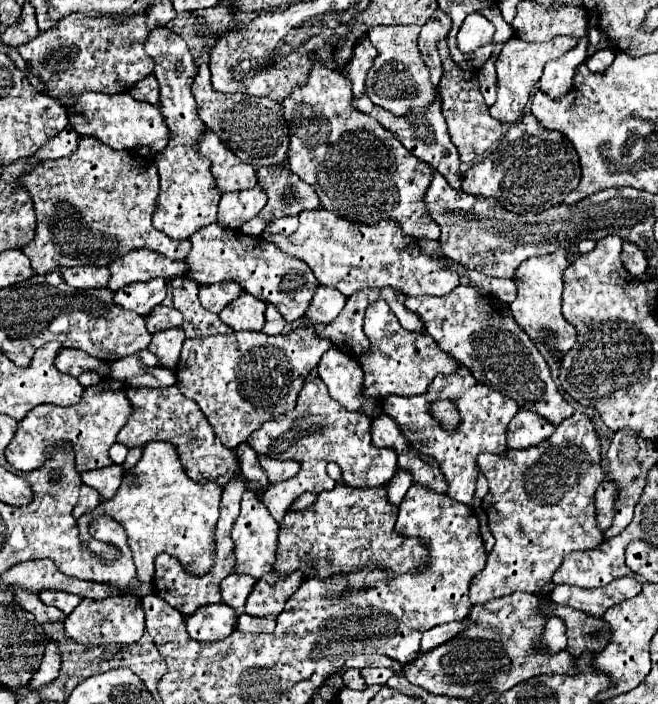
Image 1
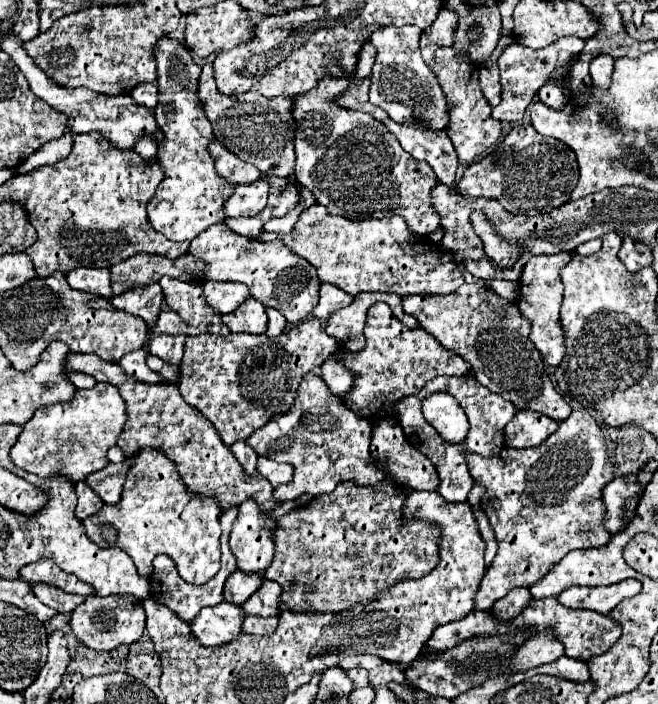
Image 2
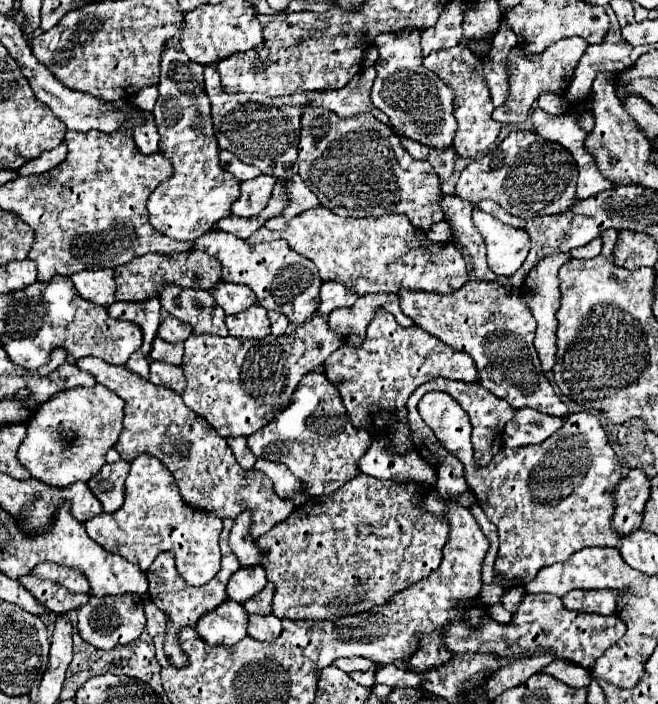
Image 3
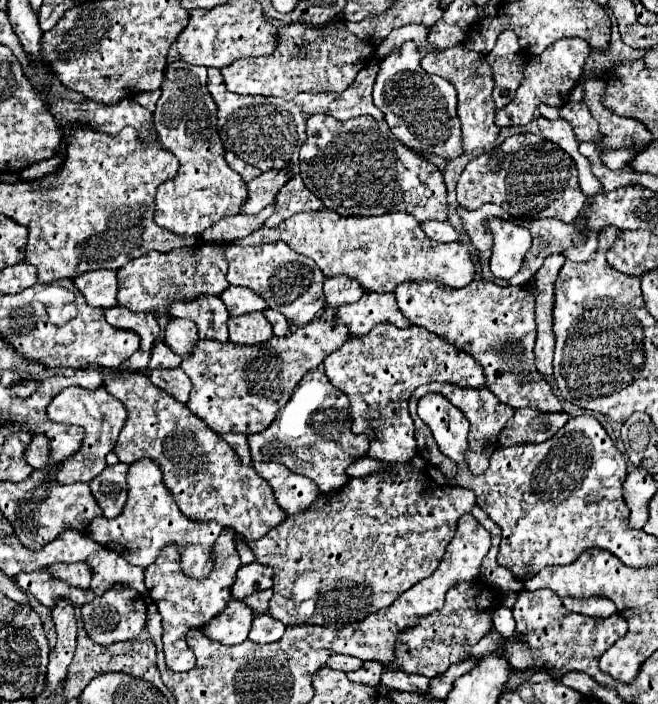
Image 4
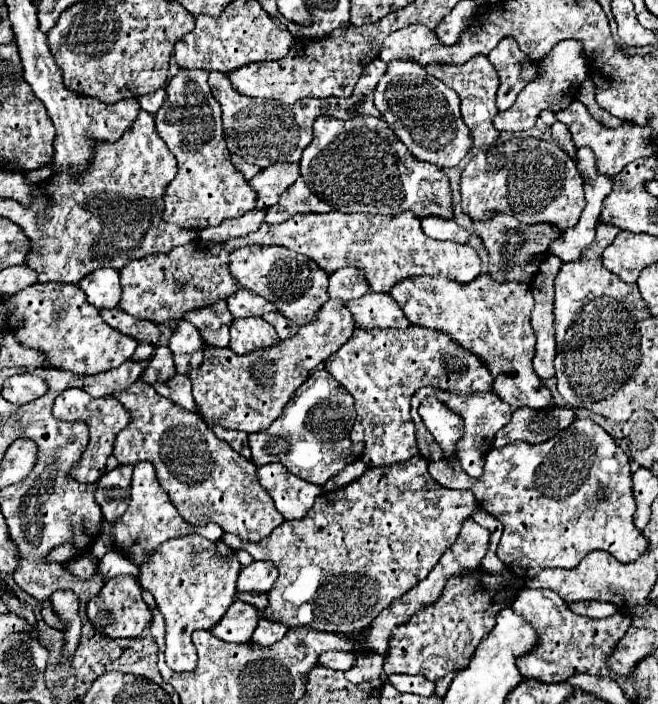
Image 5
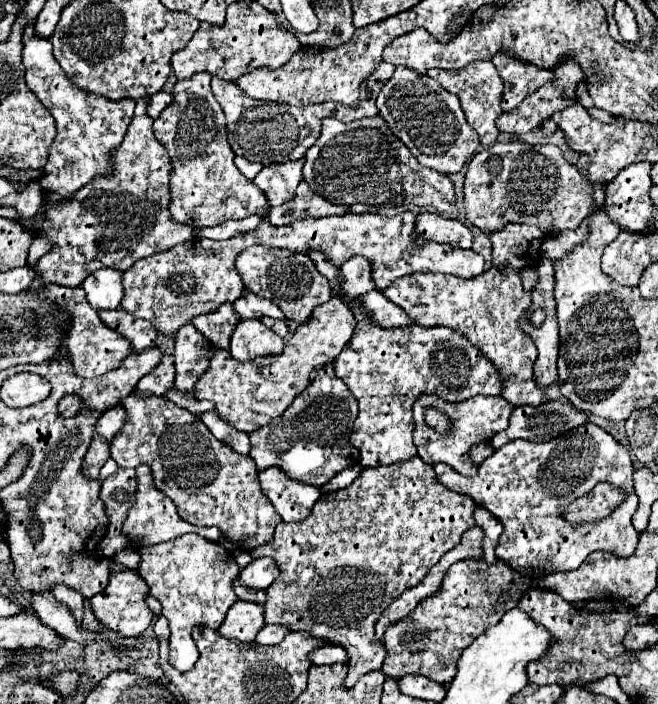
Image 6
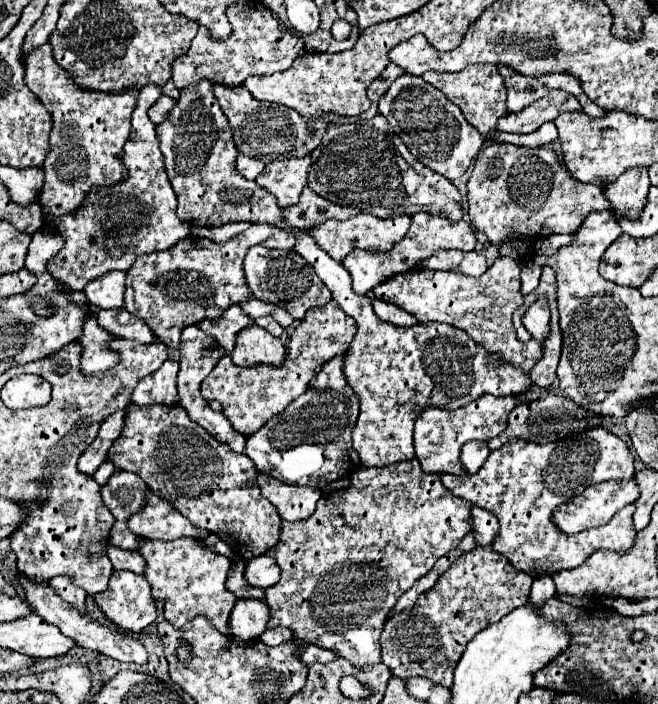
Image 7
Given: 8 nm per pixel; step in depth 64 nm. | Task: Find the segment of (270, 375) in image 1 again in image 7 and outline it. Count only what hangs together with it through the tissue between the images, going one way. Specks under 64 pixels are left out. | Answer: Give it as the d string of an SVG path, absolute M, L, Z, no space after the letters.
M330 300L320 308L310 308L310 312L304 316L304 320L290 338L284 364L256 364L252 368L240 368L232 364L230 356L226 354L200 384L200 394L204 396L204 400L218 400L222 404L222 414L230 420L230 424L240 434L250 436L258 428L262 428L272 416L280 414L292 400L302 396L316 368L326 364L330 358L344 354L354 334L356 322L352 320L352 316L344 314L344 310L334 300Z

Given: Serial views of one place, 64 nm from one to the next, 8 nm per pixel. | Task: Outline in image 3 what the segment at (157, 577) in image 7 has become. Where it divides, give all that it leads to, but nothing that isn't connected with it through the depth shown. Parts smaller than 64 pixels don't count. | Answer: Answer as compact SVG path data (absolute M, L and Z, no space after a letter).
M222 520L222 522L224 522L224 530L222 530L222 534L220 534L222 568L220 568L218 576L212 578L208 584L204 584L204 586L200 586L200 588L194 588L194 586L186 584L186 582L182 580L182 576L178 574L176 566L174 566L174 556L168 554L168 552L166 552L166 554L160 554L160 556L152 562L152 566L148 568L148 572L146 572L148 584L150 584L150 590L148 590L148 592L150 592L152 602L154 602L162 612L166 612L168 618L170 618L168 636L166 636L166 642L164 642L164 650L166 650L166 656L168 656L168 658L172 660L172 664L176 664L176 666L184 666L184 664L186 664L186 656L184 656L184 652L182 652L180 646L178 646L176 632L178 632L182 626L194 626L202 614L206 614L206 612L218 608L218 606L226 600L226 584L228 584L230 576L240 568L238 558L232 554L230 546L228 546L228 534L230 534L230 528L232 528L234 520Z

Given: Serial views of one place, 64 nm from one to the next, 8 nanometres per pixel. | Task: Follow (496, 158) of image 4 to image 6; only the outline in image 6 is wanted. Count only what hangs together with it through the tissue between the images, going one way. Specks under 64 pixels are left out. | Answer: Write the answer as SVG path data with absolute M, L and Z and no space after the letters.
M520 140L482 148L468 164L464 180L466 218L482 232L492 232L506 222L536 224L544 232L574 230L592 210L590 182L572 166L554 144L526 144Z

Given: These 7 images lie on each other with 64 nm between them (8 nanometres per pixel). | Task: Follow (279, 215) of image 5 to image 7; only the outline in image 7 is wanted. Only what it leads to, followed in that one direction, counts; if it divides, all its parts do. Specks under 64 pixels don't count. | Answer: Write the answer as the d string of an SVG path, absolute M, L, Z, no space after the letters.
M306 186L304 192L300 194L300 202L294 204L292 208L282 208L282 216L284 216L284 222L304 230L304 228L322 224L330 218L346 220L350 216L356 216L356 208L332 204Z

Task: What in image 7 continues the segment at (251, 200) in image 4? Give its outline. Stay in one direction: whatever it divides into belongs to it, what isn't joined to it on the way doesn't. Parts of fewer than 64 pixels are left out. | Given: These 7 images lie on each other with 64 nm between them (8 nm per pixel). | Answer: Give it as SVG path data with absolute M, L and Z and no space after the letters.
M310 156L270 162L256 178L256 184L274 194L280 208L296 204L302 188L308 184L308 166Z

